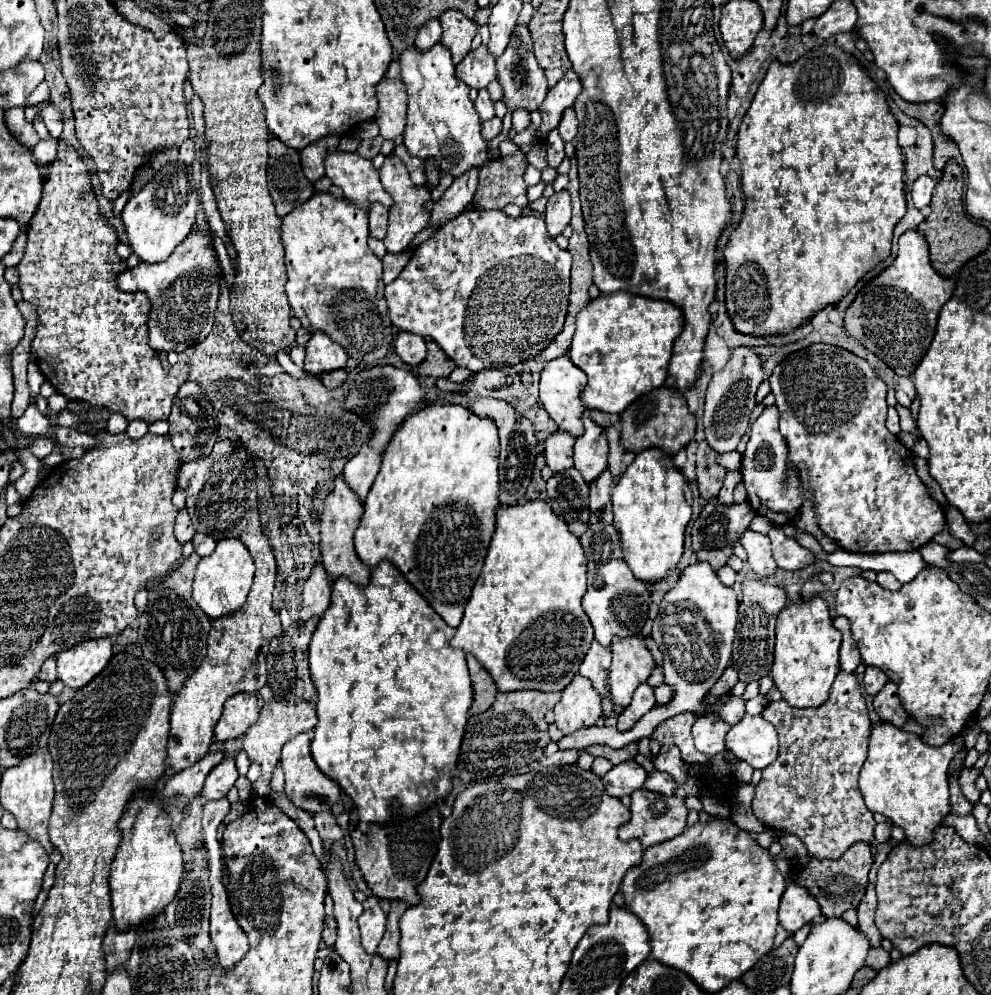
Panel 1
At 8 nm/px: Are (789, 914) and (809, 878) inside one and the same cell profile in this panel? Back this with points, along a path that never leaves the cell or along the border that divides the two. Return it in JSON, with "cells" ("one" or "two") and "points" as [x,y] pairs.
{"cells":"two","points":[[791,880],[808,889],[808,892],[818,901],[822,915]]}

